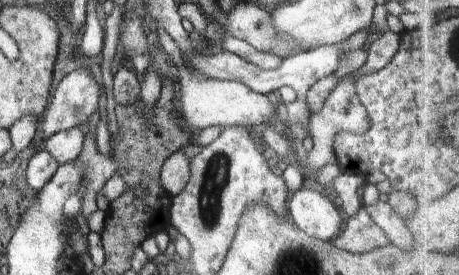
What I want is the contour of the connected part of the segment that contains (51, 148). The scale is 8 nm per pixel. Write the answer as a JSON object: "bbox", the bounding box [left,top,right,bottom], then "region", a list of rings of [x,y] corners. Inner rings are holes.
{"bbox":[43,126,85,165],"region":[[[78,126],[60,131],[43,141],[45,150],[59,165],[74,162],[84,148],[85,127]]]}

